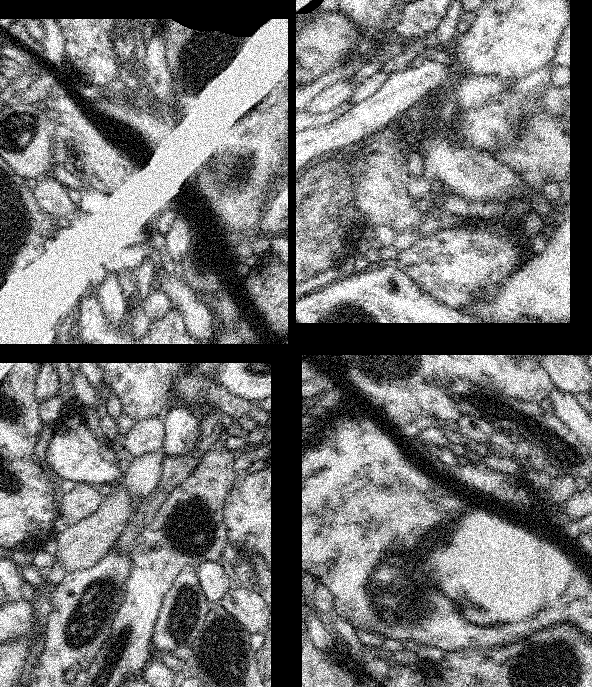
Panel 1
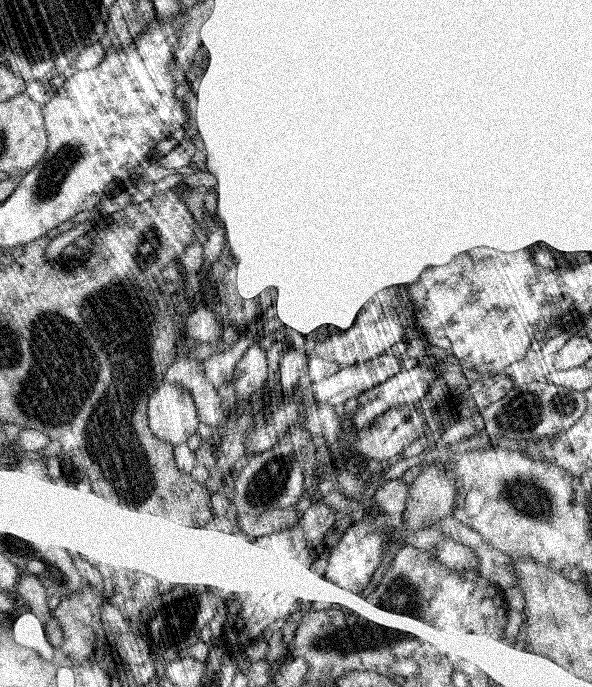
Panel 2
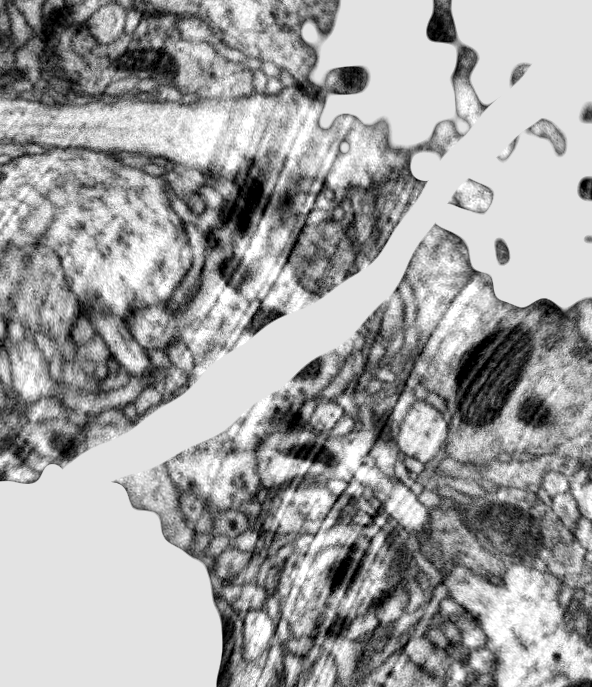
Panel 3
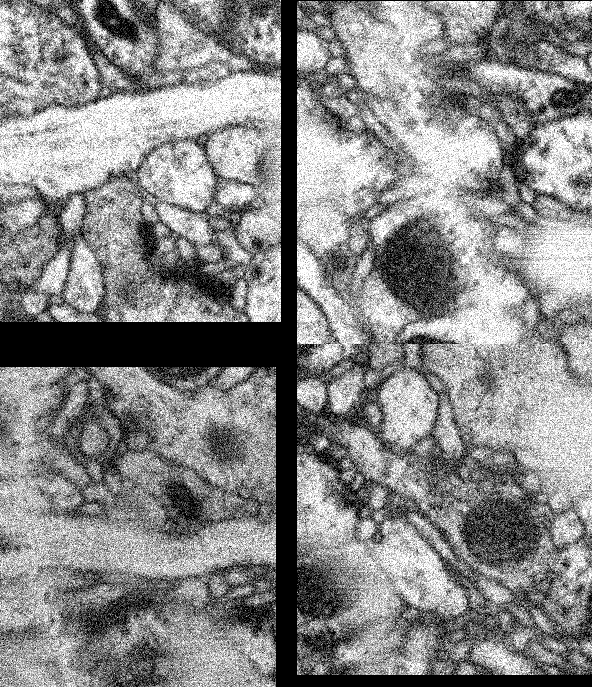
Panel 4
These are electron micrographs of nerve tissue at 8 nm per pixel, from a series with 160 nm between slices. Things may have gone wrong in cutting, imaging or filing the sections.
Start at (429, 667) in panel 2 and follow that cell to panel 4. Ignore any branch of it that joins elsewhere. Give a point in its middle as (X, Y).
(429, 253)

